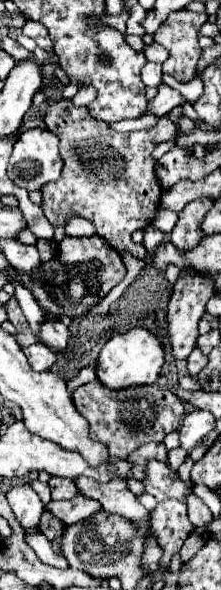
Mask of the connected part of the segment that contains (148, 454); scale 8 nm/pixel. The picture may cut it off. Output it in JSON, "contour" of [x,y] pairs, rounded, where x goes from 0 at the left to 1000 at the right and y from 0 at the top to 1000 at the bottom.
{"contour":[[[661,751],[661,754],[633,754],[615,764],[597,764],[579,778],[597,785],[661,785],[661,778],[760,778],[751,768],[760,761],[742,751]]]}

